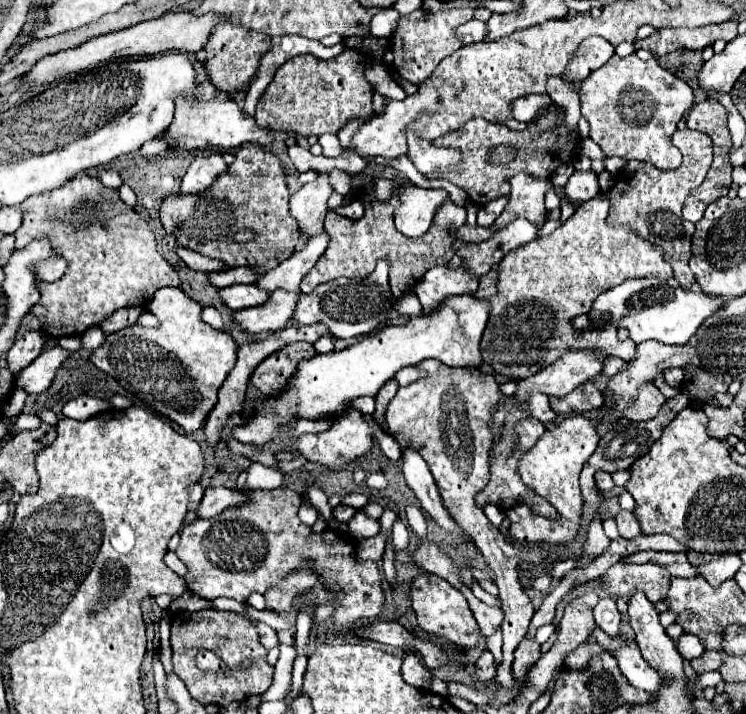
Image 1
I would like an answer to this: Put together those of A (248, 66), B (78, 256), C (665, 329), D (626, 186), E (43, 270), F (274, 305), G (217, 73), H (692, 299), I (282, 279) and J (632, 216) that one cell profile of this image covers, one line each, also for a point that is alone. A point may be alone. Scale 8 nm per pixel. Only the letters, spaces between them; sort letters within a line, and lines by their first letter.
A G
B
C H
D J
E
F
I

